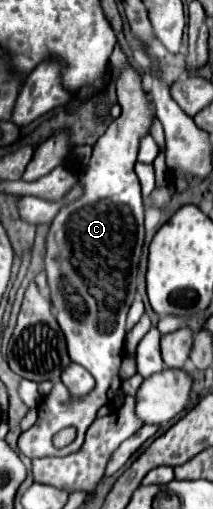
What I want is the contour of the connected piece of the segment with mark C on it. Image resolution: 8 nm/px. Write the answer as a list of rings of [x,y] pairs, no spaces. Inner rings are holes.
[[[124,72],[124,80],[120,80],[120,106],[122,114],[116,118],[104,136],[98,138],[92,150],[92,158],[88,166],[80,172],[80,180],[84,180],[84,200],[78,200],[72,204],[72,208],[64,208],[60,216],[50,226],[48,238],[46,238],[46,274],[48,274],[48,286],[52,294],[52,306],[56,310],[58,324],[66,336],[68,354],[72,362],[88,368],[88,372],[96,380],[96,388],[84,397],[84,400],[63,400],[64,395],[70,395],[62,382],[54,382],[50,393],[42,399],[38,406],[38,418],[32,430],[26,430],[18,438],[18,446],[22,446],[22,454],[32,456],[64,456],[76,452],[82,442],[88,426],[94,422],[96,412],[112,402],[114,392],[120,388],[120,362],[124,356],[124,336],[126,336],[126,314],[136,294],[136,274],[138,274],[138,260],[142,254],[142,242],[144,242],[144,202],[140,194],[140,182],[134,172],[136,154],[138,154],[138,142],[142,134],[148,134],[148,128],[152,124],[152,102],[142,92],[140,76],[132,76],[132,72]],[[68,288],[78,294],[80,298],[68,298]],[[74,426],[76,428],[76,440],[66,448],[56,448],[52,444],[52,438],[62,428]]]

